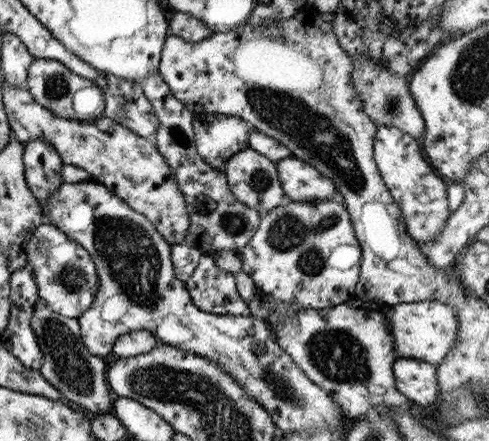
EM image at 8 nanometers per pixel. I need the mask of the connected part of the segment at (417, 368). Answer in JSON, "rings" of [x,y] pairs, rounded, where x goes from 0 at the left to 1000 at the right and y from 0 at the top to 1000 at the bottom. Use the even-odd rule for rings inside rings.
{"rings":[[[818,810],[802,828],[810,884],[836,912],[873,921],[898,898],[892,834],[849,814]]]}

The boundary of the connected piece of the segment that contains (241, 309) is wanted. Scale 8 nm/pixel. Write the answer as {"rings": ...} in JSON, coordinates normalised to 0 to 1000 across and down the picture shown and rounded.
{"rings":[[[413,576],[376,651],[391,685],[415,707],[509,719],[505,685],[489,673],[476,630],[440,601],[431,578]]]}

